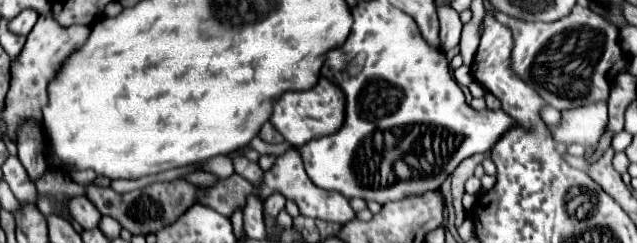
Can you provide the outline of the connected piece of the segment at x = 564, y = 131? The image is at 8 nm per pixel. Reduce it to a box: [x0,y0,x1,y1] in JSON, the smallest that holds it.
[549,103,607,147]

